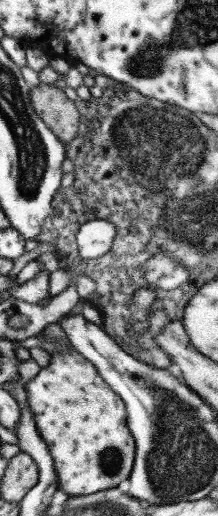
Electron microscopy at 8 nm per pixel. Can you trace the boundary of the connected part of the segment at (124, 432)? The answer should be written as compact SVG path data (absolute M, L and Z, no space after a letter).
M59 323L47 324L42 333L57 344L64 344L68 351L49 353L48 365L41 368L35 377L27 381L23 389L26 405L33 416L33 421L35 421L37 433L49 449L58 488L71 495L87 495L111 489L119 481L129 477L131 463L134 461L134 441L132 435L129 435L127 425L125 425L123 403L103 383L91 363L72 349Z

